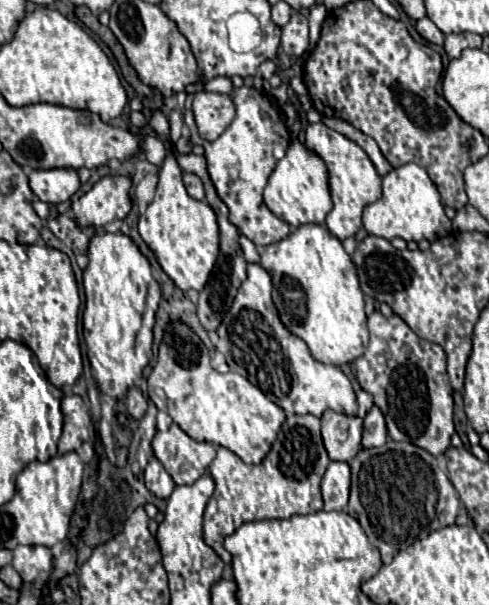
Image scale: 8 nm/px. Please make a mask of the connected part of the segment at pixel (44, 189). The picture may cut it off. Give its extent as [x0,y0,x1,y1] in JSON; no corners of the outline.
[30,168,80,204]

